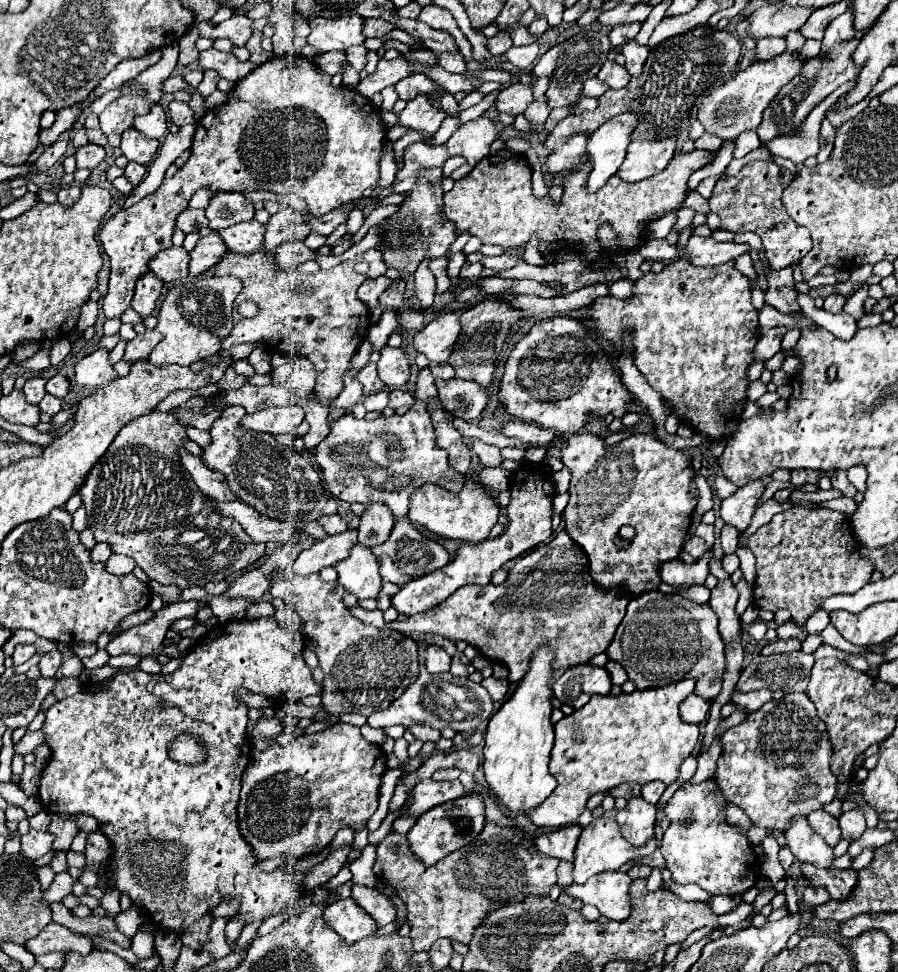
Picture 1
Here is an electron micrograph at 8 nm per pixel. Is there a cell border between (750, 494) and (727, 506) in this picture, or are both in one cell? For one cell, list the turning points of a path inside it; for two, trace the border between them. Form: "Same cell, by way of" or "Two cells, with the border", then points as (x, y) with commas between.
Same cell, by way of (744, 496)

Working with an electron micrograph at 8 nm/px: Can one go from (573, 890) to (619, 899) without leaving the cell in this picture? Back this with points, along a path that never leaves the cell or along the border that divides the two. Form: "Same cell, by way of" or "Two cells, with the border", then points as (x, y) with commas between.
Same cell, by way of (596, 896)

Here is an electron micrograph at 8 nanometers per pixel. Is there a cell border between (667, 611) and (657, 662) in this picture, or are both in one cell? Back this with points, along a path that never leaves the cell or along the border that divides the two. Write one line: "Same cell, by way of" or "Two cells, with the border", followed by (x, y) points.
Same cell, by way of (662, 637)

